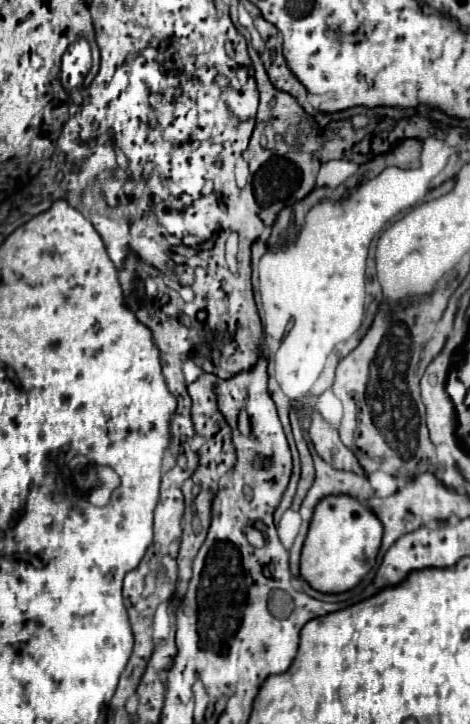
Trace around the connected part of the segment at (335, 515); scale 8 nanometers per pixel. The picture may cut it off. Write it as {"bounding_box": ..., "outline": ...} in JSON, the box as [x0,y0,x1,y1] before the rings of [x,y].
{"bounding_box":[300,496,382,592],"outline":[[[328,496],[328,500],[320,500],[312,516],[302,548],[300,574],[314,590],[320,592],[350,590],[374,566],[380,540],[382,524],[366,502],[360,504],[360,500],[352,500],[352,496]]]}

